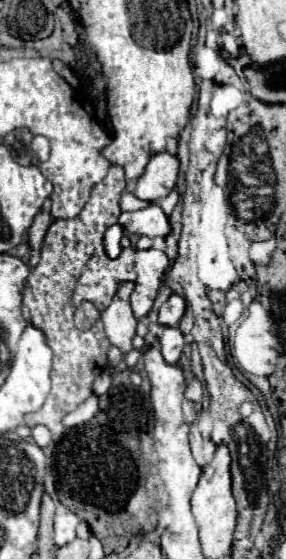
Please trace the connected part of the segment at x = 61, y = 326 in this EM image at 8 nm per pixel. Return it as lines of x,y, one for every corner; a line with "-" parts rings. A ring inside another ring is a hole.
113,165
107,177
93,187
85,209
77,217
53,221
41,247
41,261
35,269
31,269
27,287
23,291
23,305
29,309
31,325
43,331
45,341
53,351
53,387
45,405
37,413
25,417
27,427
45,425
53,435
61,437
65,433
65,427
61,423
63,417
93,393
91,385
95,377
107,367
109,341
103,323
97,321
89,331
79,331
73,325
73,313
81,301
91,301
97,309
107,309
117,293
119,283
133,281
137,277
133,269
135,251
123,251
113,261
107,257
103,247
105,231
115,225
117,217
121,215
119,199
123,191
123,169

